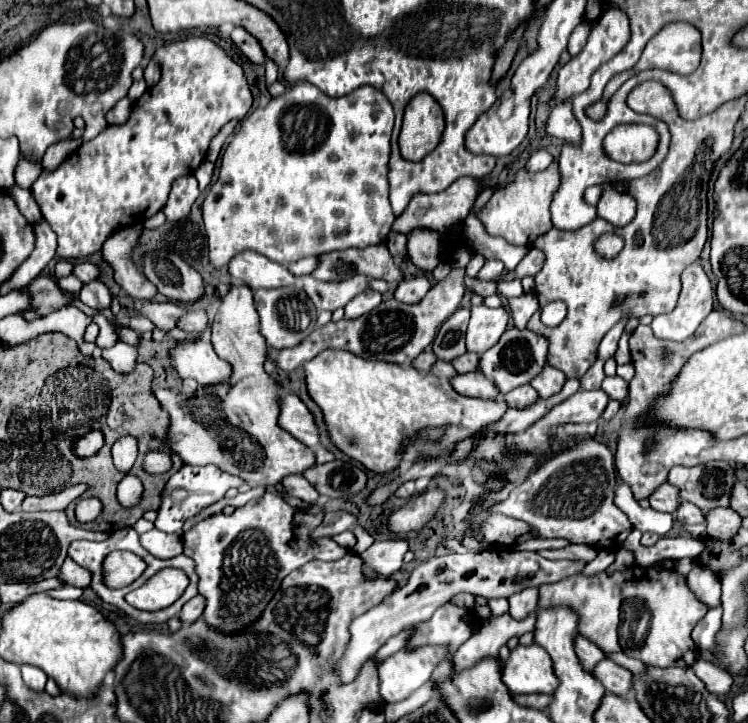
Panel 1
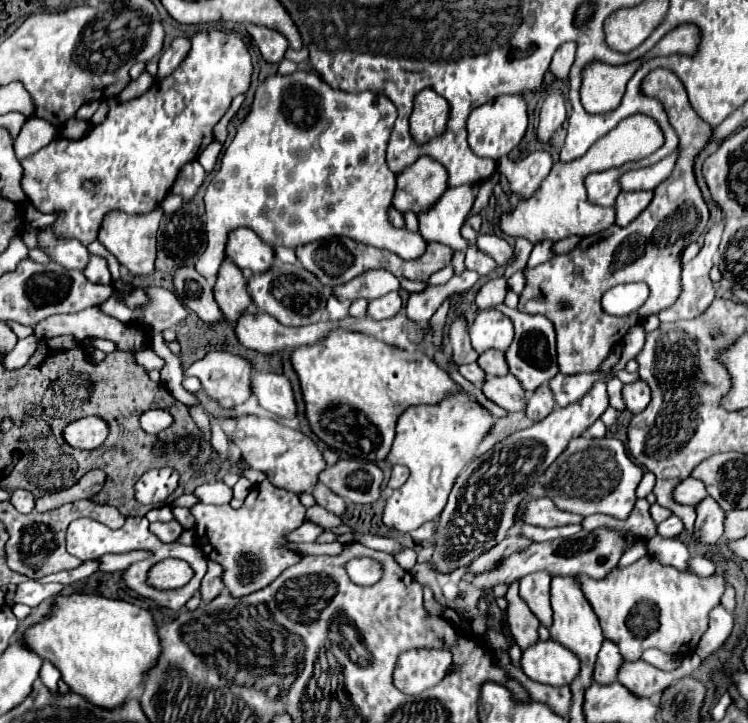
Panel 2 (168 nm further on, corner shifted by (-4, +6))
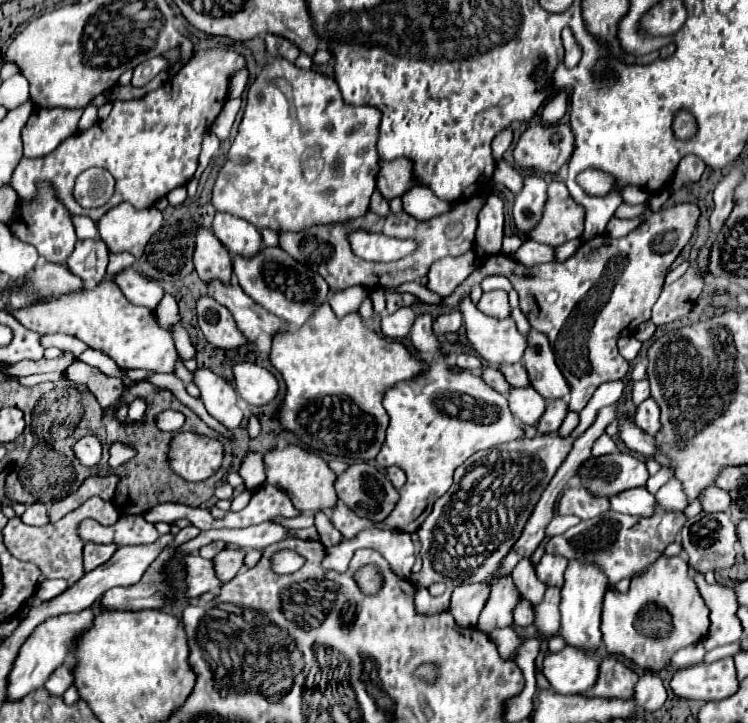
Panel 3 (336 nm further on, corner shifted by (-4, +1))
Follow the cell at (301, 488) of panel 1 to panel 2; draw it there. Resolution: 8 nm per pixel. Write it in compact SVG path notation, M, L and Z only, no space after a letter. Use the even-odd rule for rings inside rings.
M316 483L312 495L314 495L316 503L322 505L322 507L326 507L328 511L332 511L332 513L336 513L336 515L342 515L342 513L344 513L344 507L346 507L344 499L340 499L336 493L332 493L326 485Z

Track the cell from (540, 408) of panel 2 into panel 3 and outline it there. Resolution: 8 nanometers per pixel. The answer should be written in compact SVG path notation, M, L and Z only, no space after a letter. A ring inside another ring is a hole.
M564 400L548 402L548 408L546 408L542 420L538 422L538 432L540 434L557 435L566 414L568 414L568 406L566 406Z

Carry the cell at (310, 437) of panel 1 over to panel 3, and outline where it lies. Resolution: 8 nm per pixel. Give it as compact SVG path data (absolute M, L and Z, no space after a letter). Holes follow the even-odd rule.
M238 362L232 366L236 392L254 406L268 404L278 394L276 378L262 366L252 362Z

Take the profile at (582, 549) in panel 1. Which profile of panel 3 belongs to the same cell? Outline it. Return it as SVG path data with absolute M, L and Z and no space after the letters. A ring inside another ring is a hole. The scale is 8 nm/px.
M556 514L547 526L546 536L562 534L568 530L568 528L577 525L579 522L580 519L576 516L561 516Z

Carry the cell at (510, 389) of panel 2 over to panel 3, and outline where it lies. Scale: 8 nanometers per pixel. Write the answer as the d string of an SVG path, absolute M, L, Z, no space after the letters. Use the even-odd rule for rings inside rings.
M528 386L528 388L512 388L510 396L508 396L508 402L510 402L512 414L520 422L524 422L528 426L538 424L538 420L542 418L544 410L546 410L546 404L548 404L538 392L534 392L532 386Z

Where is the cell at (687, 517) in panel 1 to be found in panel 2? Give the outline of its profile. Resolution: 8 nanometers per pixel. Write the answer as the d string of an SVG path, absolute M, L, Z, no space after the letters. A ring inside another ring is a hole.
M712 497L702 499L702 503L696 505L694 535L704 545L708 545L708 543L718 543L722 533L724 533L724 511Z

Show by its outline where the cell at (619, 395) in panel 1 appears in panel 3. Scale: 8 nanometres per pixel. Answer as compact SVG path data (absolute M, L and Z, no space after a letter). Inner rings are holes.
M648 398L636 408L636 424L650 436L658 434L662 424L660 424L660 408L658 408L656 400Z

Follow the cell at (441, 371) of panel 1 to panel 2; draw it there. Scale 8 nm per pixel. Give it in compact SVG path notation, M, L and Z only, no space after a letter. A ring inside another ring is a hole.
M478 363L462 365L462 367L458 367L458 371L460 371L468 381L472 381L474 385L476 385L476 383L478 383L478 385L482 385L480 381L484 381L484 379L486 379L486 375L484 375L484 371L478 367Z

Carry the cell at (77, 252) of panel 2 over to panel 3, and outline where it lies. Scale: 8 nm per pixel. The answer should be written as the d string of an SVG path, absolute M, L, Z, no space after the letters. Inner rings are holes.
M46 182L38 184L38 196L34 196L34 200L18 200L8 228L12 230L12 234L18 240L32 244L38 250L38 254L42 258L46 258L48 262L64 262L70 256L70 252L74 250L74 244L78 240L74 226L72 226L70 212L58 200L54 186L46 184Z

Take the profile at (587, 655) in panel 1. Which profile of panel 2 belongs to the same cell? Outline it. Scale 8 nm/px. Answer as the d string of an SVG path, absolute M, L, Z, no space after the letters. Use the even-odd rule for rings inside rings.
M604 639L602 649L598 651L596 667L594 667L594 681L602 683L602 685L614 683L620 665L622 665L622 657L618 653L618 647L612 641Z

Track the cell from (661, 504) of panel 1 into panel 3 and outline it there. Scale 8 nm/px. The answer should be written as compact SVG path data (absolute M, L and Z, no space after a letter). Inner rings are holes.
M718 486L704 490L700 494L700 498L702 498L702 508L706 512L726 512L730 508L730 502L732 502L730 494Z

